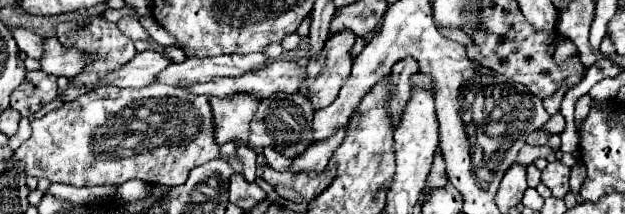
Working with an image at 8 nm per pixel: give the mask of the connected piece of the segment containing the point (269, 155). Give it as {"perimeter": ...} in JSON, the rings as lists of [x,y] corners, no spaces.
{"perimeter":[[[271,146],[263,148],[263,154],[265,154],[265,158],[267,158],[267,164],[269,164],[271,168],[275,168],[277,172],[285,172],[285,168],[289,168],[289,166],[293,164],[293,158],[285,158],[285,156],[279,154],[277,150],[273,150]]]}

